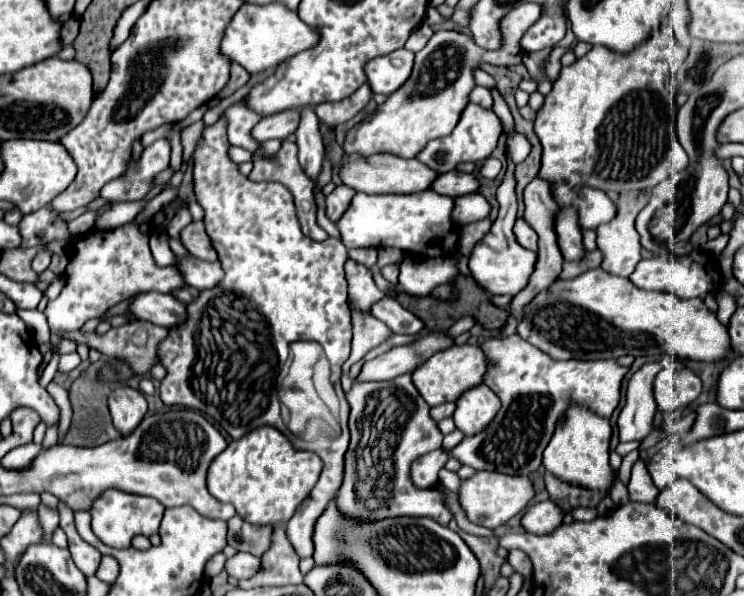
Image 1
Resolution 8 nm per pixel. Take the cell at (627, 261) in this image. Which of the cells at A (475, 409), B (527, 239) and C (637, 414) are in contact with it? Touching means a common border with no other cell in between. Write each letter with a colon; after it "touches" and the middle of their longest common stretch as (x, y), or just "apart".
A: apart
B: apart
C: apart

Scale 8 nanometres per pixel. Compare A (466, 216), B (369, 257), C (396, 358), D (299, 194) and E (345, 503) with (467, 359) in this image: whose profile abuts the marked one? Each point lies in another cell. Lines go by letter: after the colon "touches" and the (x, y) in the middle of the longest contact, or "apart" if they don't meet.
A: apart
B: apart
C: touches (431, 355)
D: apart
E: touches (419, 392)

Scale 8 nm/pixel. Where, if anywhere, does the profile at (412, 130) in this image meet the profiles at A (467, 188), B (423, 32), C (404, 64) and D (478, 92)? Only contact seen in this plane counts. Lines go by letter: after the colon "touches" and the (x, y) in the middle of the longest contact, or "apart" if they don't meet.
A: apart
B: touches (426, 42)
C: touches (407, 77)
D: touches (470, 93)

